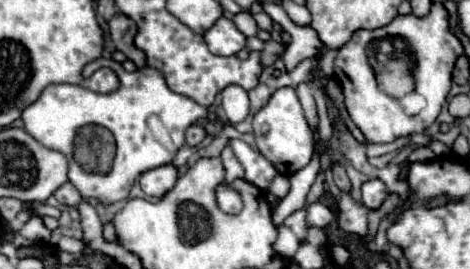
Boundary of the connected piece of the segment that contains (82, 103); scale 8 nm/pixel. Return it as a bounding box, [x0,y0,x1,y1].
[21,57,209,205]

